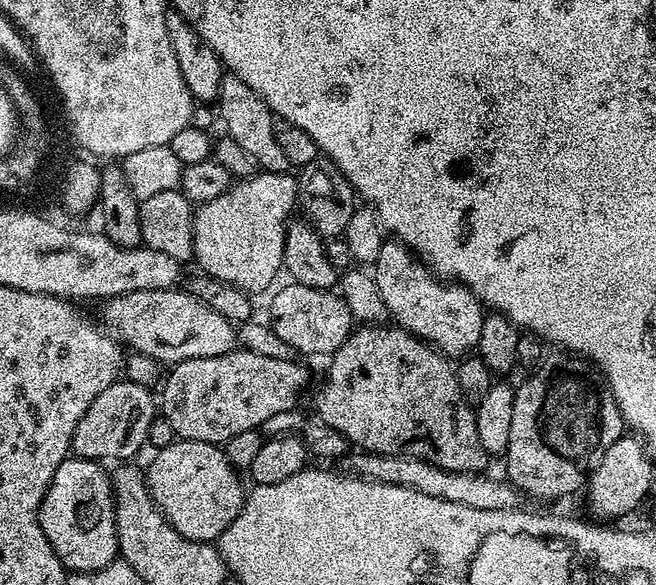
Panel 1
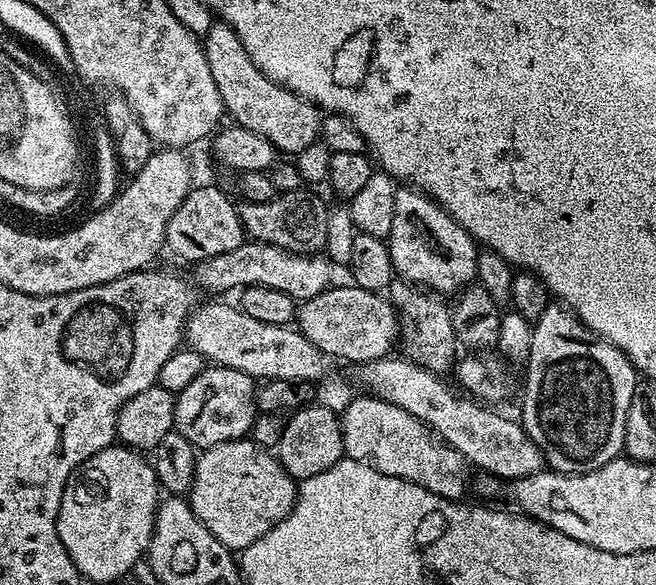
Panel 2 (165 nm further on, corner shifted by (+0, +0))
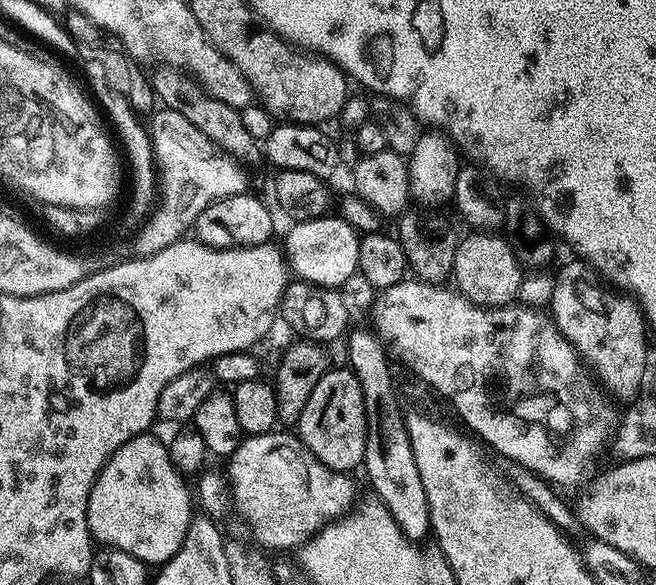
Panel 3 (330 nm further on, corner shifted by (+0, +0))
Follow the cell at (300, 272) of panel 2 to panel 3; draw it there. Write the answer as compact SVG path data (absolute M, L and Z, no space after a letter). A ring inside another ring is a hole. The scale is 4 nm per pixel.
M325 214L313 220L301 220L291 225L292 229L284 236L282 253L286 261L286 267L297 280L305 280L311 284L317 284L323 288L343 289L343 284L353 275L357 275L359 244L361 233L357 232L352 225L344 221L343 215Z

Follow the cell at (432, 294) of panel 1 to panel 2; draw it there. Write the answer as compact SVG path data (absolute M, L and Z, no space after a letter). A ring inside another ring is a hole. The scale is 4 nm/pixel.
M400 186L394 198L394 223L387 238L392 271L408 280L441 294L459 293L476 280L478 245L472 235L436 200L411 186Z

